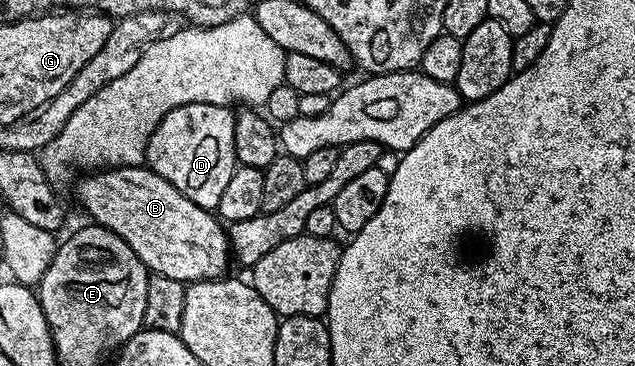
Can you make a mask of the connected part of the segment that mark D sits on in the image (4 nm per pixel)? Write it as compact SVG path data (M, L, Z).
M188 104L171 110L155 126L147 142L145 164L191 198L195 206L216 210L234 168L238 167L233 117L234 113L224 104Z

